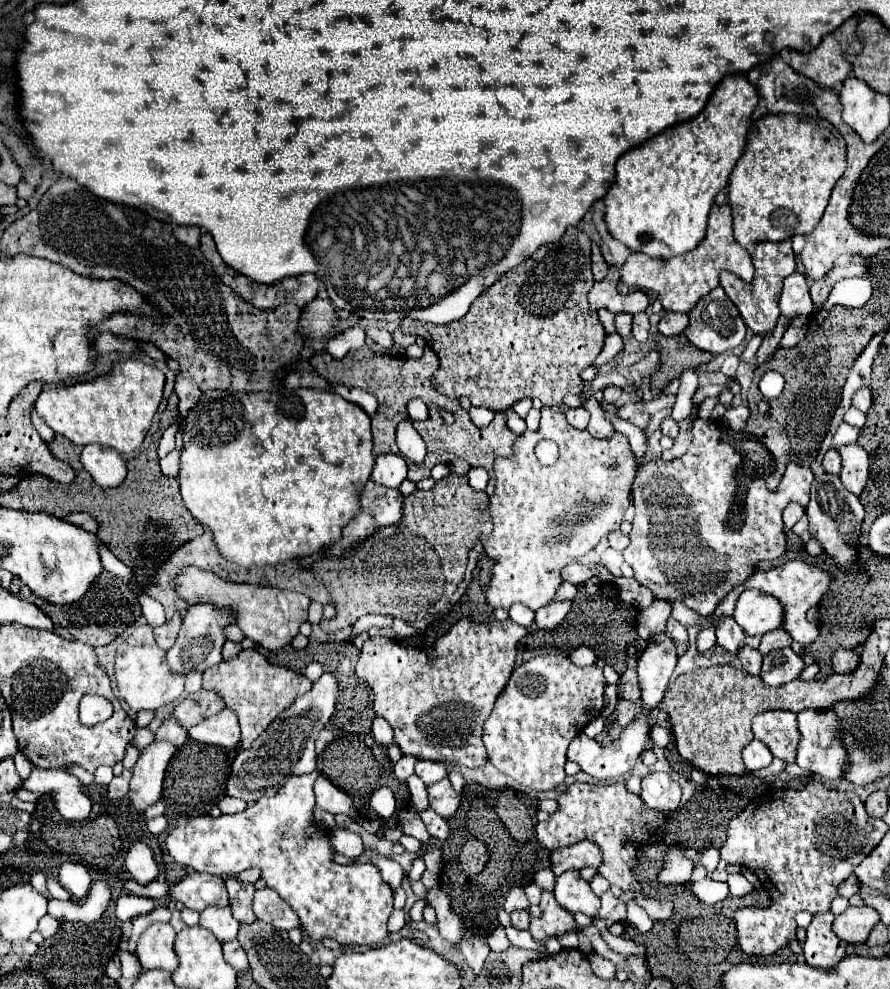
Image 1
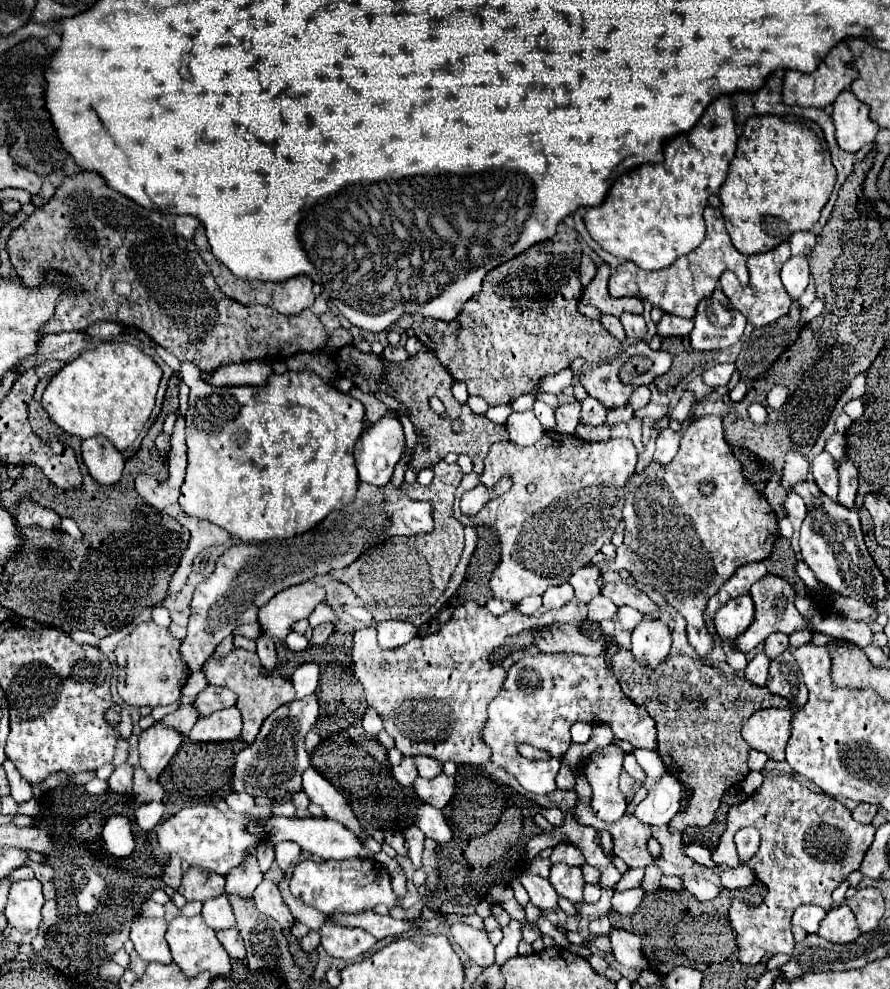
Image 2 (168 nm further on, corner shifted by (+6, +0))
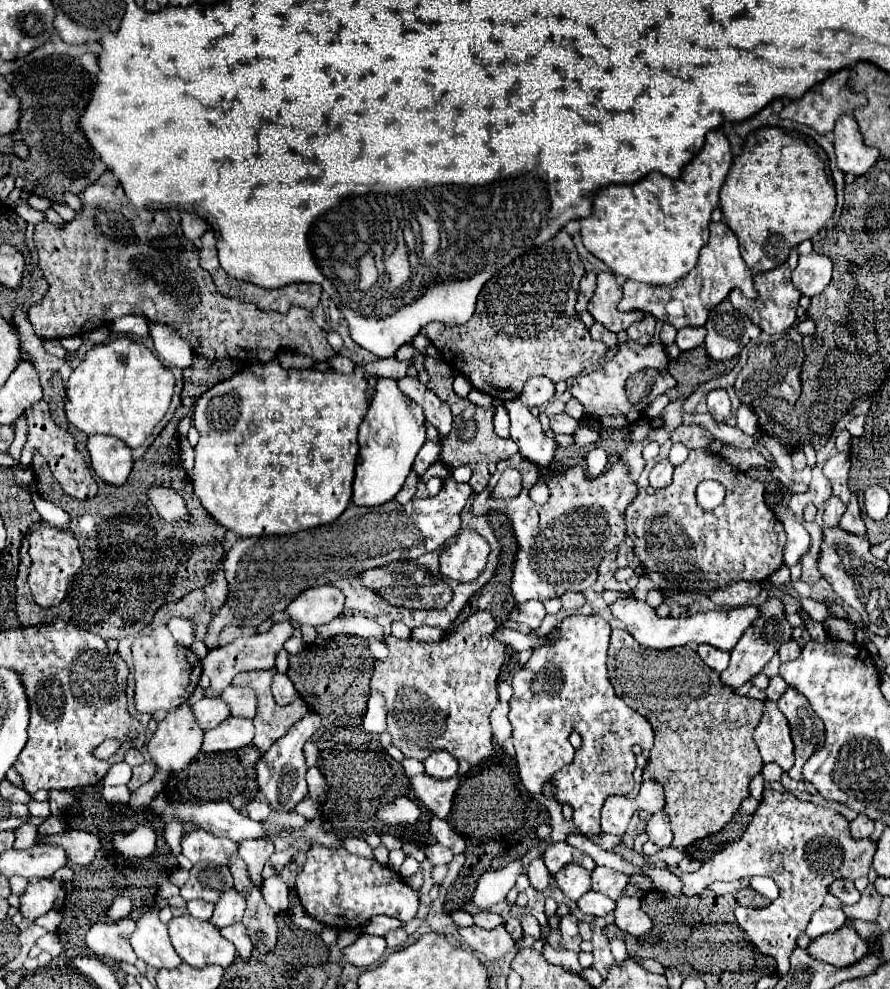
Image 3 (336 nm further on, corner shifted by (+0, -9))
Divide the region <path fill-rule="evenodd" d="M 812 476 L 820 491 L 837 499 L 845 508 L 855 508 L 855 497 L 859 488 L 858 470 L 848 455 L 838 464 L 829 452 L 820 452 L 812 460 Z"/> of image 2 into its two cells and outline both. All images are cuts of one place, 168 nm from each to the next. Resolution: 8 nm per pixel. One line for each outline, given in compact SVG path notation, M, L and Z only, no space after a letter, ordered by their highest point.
M820 452L812 460L812 476L820 491L827 494L830 498L837 499L839 492L839 472L838 464L829 452Z
M848 455L841 457L837 470L839 472L839 492L837 501L845 508L855 508L855 497L859 488L858 470Z

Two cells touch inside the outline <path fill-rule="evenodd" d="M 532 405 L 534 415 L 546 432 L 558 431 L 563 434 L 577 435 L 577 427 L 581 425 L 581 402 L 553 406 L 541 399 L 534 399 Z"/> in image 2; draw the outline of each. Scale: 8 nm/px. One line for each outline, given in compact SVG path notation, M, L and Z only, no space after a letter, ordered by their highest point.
M534 399L532 405L534 415L538 418L544 430L546 432L556 432L556 426L558 425L556 425L554 406L541 401L541 399Z
M579 401L570 404L556 405L556 431L563 434L577 435L577 427L581 425L582 403Z

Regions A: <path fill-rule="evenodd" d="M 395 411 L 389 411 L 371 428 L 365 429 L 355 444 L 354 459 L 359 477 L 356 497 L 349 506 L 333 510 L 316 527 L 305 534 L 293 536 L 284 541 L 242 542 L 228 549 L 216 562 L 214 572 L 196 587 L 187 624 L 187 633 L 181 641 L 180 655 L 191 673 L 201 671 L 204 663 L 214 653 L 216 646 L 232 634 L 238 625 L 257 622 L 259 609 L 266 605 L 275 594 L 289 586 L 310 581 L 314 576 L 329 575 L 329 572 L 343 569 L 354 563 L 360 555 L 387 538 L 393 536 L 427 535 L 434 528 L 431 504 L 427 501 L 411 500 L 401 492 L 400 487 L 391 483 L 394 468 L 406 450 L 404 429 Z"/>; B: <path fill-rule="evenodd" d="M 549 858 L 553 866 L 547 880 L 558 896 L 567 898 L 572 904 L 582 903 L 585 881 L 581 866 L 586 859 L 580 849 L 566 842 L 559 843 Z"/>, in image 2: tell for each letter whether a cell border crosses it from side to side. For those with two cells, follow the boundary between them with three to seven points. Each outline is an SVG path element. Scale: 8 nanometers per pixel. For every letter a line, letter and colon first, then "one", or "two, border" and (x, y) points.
A: two, border (359, 481), (374, 485), (390, 483)
B: two, border (553, 865), (563, 862), (567, 865), (580, 867)

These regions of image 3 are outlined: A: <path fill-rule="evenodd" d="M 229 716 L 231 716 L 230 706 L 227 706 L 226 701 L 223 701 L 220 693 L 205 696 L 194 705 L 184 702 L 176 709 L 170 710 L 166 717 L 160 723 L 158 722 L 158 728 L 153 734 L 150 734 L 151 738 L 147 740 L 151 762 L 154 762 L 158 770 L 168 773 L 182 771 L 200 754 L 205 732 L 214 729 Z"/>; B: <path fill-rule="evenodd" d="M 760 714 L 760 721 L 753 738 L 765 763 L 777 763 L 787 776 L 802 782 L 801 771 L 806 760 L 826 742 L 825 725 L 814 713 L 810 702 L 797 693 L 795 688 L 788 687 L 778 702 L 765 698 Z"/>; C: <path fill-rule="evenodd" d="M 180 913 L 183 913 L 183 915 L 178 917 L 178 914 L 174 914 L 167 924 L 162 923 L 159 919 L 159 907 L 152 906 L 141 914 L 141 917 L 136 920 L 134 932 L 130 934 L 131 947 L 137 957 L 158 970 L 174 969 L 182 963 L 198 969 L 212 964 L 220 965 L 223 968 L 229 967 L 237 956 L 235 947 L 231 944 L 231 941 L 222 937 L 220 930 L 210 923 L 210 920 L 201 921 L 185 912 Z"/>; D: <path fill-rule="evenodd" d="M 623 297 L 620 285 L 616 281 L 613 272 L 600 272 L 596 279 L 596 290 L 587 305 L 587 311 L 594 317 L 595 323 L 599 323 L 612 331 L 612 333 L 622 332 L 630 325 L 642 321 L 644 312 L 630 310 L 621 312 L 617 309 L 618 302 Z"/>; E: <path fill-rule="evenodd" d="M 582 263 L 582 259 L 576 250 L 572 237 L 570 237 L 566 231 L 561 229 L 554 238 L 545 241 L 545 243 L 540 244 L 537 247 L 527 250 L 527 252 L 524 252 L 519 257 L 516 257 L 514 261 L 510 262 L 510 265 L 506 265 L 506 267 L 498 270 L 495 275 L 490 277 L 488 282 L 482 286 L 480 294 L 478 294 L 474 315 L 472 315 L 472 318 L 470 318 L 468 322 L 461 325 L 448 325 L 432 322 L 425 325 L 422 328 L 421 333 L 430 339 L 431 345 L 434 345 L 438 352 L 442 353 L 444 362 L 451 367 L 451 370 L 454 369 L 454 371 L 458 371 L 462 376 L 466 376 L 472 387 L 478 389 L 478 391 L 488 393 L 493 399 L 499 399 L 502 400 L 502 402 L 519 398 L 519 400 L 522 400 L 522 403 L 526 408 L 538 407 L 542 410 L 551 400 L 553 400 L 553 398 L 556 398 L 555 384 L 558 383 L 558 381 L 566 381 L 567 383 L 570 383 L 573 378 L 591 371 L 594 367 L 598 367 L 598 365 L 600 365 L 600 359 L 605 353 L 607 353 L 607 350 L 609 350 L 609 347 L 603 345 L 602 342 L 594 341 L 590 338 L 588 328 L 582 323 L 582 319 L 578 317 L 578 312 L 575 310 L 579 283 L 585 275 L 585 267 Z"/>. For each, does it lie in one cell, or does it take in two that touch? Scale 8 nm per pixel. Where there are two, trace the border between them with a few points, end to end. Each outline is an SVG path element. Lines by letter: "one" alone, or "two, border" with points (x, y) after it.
A: two, border (192, 705), (191, 709), (194, 720), (205, 731)
B: two, border (777, 702), (777, 708), (787, 721), (793, 744), (794, 763), (786, 773)
C: two, border (167, 924), (167, 932), (171, 944), (183, 962)
D: one
E: two, border (555, 383), (547, 376), (532, 376), (523, 385), (519, 397)

